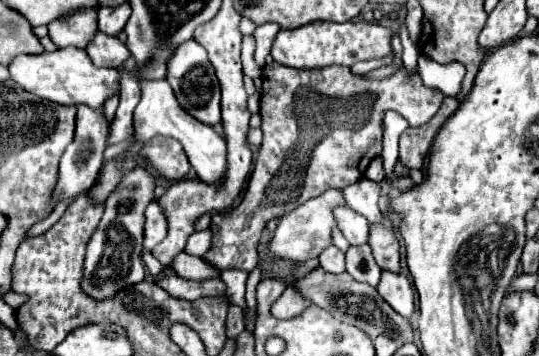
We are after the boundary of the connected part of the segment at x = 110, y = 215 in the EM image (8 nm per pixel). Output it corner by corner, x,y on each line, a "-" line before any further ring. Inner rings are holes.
135,167
127,177
119,183
119,189
111,191
111,197
105,201
105,213
95,233
87,243
85,263
83,263
83,281
81,289
97,299
111,299
119,291
137,285
145,277
145,267
141,263
143,249
143,225
145,225
145,207
153,201
155,177
149,169

